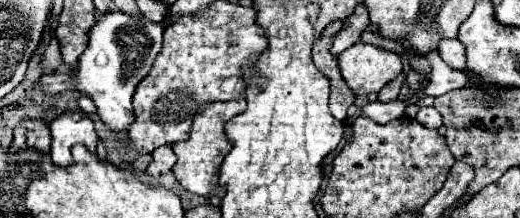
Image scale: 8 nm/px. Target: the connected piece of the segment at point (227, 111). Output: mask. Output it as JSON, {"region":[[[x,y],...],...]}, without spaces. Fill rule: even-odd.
{"region":[[[241,95],[238,99],[232,99],[232,101],[224,101],[224,103],[210,103],[200,109],[198,117],[194,119],[194,129],[190,133],[190,139],[178,141],[172,145],[174,153],[178,155],[178,163],[174,165],[172,171],[182,187],[186,187],[188,191],[192,191],[196,195],[209,195],[209,197],[215,193],[220,197],[224,195],[224,190],[217,181],[220,165],[232,147],[230,139],[224,133],[224,125],[228,119],[232,119],[234,115],[242,113],[245,109],[245,95]]]}

